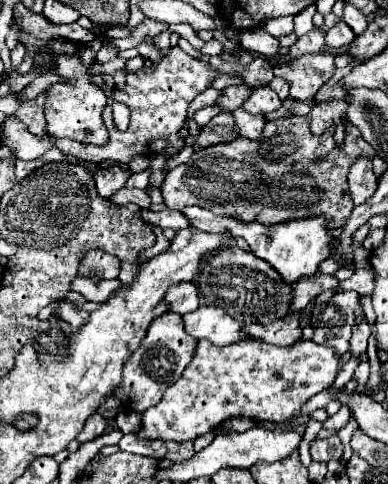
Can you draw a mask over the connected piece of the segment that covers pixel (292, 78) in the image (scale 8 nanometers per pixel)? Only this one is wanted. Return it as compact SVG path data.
M313 53L293 59L289 63L277 65L275 75L283 77L291 91L289 95L295 99L313 99L325 81L335 73L335 57L331 53Z

